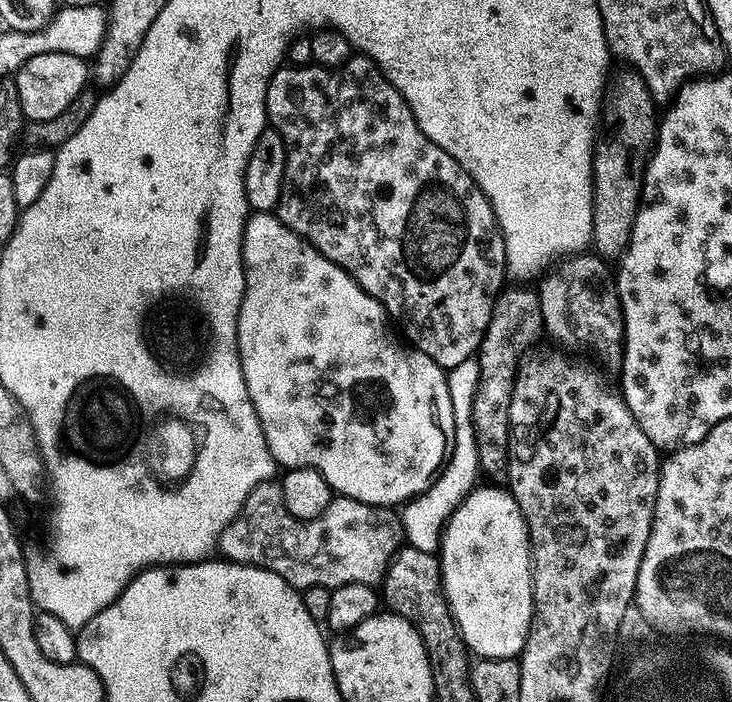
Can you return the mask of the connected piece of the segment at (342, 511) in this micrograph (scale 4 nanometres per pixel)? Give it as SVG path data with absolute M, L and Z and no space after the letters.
M269 478L250 490L240 513L226 526L226 530L222 530L218 552L231 563L252 564L255 568L270 570L297 590L312 586L334 589L350 582L375 585L376 579L383 572L385 575L389 571L399 544L402 544L402 525L395 511L384 506L363 504L349 496L337 495L318 518L299 520L294 518L294 514L290 514L290 510L286 510L280 483Z

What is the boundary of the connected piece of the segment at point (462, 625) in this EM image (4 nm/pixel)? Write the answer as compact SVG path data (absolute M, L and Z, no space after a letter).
M473 488L444 525L438 547L442 595L448 611L465 649L480 658L519 657L532 628L528 523L511 492L500 488Z

